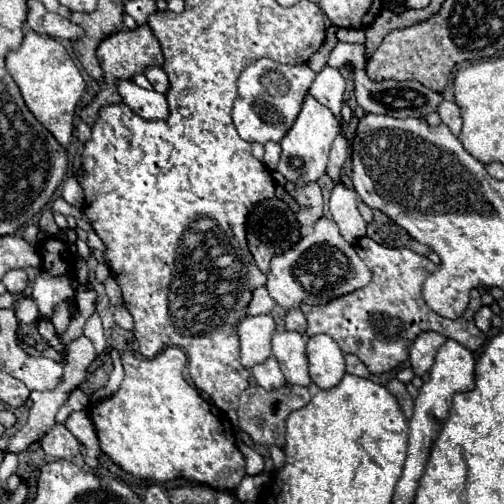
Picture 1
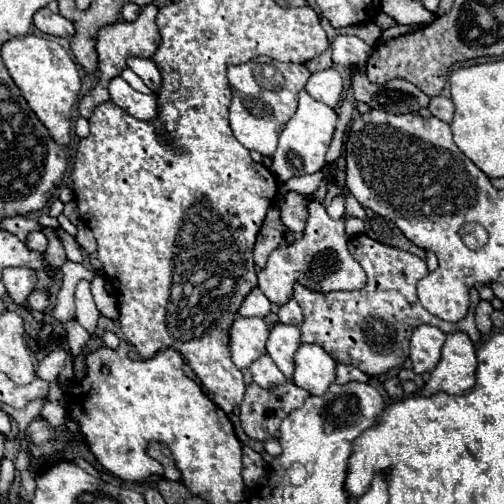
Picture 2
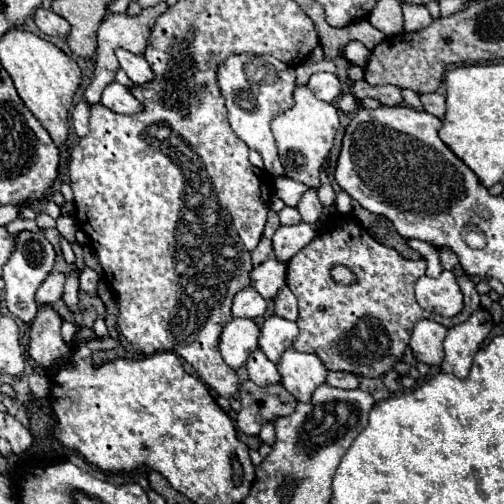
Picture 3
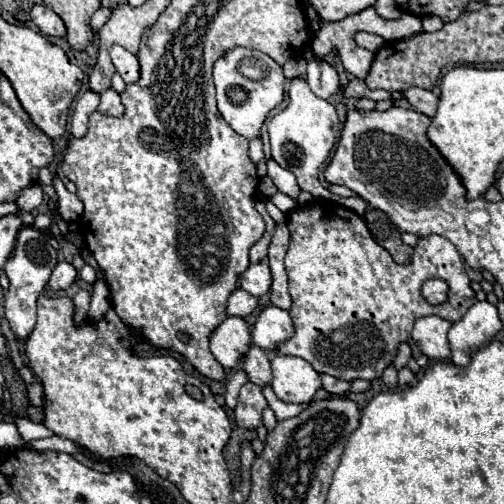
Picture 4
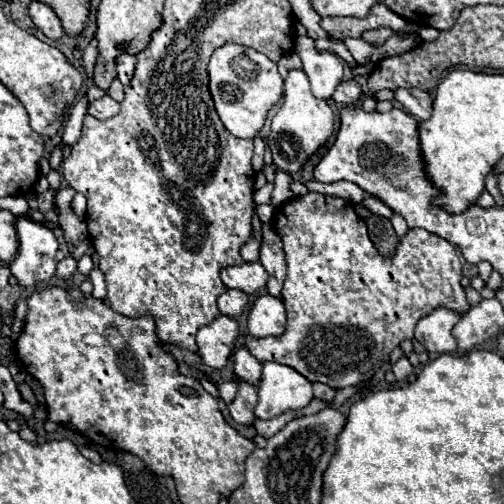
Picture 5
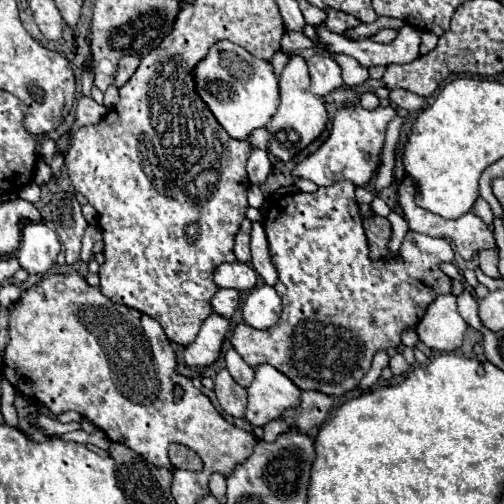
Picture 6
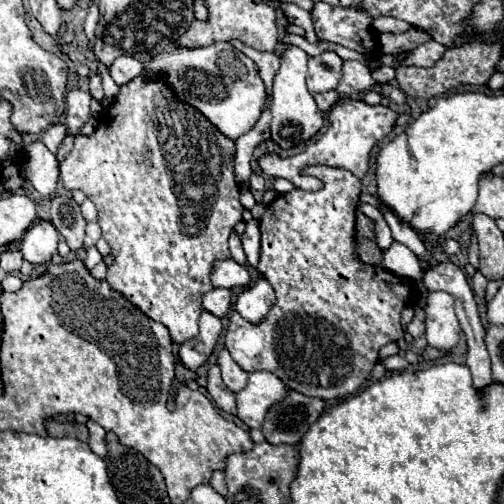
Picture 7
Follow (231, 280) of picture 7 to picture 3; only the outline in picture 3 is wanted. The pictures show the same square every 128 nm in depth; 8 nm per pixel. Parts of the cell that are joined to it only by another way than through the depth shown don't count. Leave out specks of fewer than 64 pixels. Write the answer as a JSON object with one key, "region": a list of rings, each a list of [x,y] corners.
{"region":[[[268,258],[266,262],[258,264],[250,274],[250,286],[262,298],[274,298],[280,288],[286,284],[286,264]]]}

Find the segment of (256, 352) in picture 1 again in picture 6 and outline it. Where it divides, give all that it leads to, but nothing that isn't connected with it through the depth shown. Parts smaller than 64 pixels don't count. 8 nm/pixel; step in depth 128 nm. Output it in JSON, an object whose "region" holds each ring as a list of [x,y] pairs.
{"region":[[[210,314],[204,320],[196,340],[184,348],[186,364],[190,368],[204,368],[214,364],[216,358],[220,356],[220,348],[226,332],[228,332],[228,320],[220,314]]]}

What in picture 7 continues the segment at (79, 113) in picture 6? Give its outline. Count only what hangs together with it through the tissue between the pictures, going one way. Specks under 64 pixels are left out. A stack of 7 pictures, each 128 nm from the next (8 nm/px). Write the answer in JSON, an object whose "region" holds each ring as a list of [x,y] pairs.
{"region":[[[70,90],[70,92],[66,92],[66,126],[68,126],[68,136],[64,138],[64,142],[62,142],[60,150],[58,150],[58,160],[64,160],[64,156],[72,150],[74,134],[90,118],[90,100],[92,100],[92,96],[88,92],[84,92],[84,90]]]}

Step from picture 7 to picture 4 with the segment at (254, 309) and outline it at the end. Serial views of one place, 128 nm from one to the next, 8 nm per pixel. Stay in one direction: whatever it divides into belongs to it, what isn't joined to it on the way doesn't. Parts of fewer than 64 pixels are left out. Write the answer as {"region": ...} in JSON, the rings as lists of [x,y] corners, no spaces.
{"region":[[[274,304],[266,306],[252,328],[252,342],[262,350],[274,350],[280,342],[288,340],[294,334],[290,314]]]}

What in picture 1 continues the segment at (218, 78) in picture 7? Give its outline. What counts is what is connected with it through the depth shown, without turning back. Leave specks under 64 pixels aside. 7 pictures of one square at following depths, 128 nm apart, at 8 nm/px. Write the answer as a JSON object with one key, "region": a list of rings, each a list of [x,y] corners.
{"region":[[[260,58],[238,76],[238,98],[232,108],[232,120],[242,140],[246,142],[280,142],[296,120],[304,96],[314,80],[314,72],[306,64],[278,64],[270,58]]]}

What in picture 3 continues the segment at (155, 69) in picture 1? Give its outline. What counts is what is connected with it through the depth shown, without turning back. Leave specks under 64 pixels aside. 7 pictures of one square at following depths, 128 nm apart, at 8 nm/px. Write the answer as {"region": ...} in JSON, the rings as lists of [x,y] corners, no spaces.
{"region":[[[124,48],[116,50],[116,58],[120,62],[120,68],[126,72],[126,76],[134,82],[134,84],[146,84],[152,80],[152,70],[148,66],[148,62],[144,60],[144,56],[140,54],[132,54]]]}

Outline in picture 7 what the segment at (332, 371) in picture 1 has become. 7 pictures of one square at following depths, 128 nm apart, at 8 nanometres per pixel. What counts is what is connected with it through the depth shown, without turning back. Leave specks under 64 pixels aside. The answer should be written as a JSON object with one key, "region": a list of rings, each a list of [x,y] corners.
{"region":[[[252,372],[244,390],[236,394],[238,418],[248,428],[262,428],[268,408],[284,396],[288,388],[270,372]]]}

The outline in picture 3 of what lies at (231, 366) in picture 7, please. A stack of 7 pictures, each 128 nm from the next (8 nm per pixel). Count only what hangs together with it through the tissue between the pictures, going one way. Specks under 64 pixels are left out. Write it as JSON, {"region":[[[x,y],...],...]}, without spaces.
{"region":[[[254,350],[246,362],[248,368],[248,376],[254,384],[258,386],[270,386],[270,384],[278,384],[280,382],[280,374],[274,366],[274,362],[270,362],[264,352]]]}

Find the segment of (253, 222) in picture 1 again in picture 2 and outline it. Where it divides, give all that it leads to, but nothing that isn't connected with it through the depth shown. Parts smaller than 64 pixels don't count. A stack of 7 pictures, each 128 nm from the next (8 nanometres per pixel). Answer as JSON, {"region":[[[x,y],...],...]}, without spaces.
{"region":[[[272,206],[266,214],[266,220],[260,228],[260,234],[258,234],[258,240],[254,246],[254,262],[258,268],[264,268],[272,250],[276,250],[282,244],[284,232],[286,232],[286,226],[280,220],[280,210],[278,210],[278,206]]]}

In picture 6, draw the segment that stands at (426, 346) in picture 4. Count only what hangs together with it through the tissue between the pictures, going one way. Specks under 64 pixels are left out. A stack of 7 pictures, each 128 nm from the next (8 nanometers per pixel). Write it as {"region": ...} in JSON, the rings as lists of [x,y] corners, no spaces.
{"region":[[[440,294],[428,306],[426,314],[416,326],[418,338],[432,350],[454,352],[460,348],[468,324],[458,314],[456,298],[452,294]]]}

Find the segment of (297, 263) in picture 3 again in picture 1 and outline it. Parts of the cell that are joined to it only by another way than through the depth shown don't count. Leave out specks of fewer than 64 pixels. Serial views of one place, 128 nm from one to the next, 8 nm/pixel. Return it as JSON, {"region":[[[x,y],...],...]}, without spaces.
{"region":[[[368,236],[356,242],[356,252],[372,270],[372,282],[326,304],[300,304],[300,310],[308,320],[308,338],[316,334],[328,334],[344,354],[358,356],[372,374],[384,374],[400,366],[408,358],[412,340],[424,330],[440,332],[442,336],[460,342],[474,354],[484,348],[486,336],[474,324],[474,314],[482,306],[478,290],[470,292],[470,304],[464,316],[458,320],[448,320],[432,312],[420,294],[422,282],[434,272],[434,264],[426,256],[418,256],[408,248],[386,248]]]}

